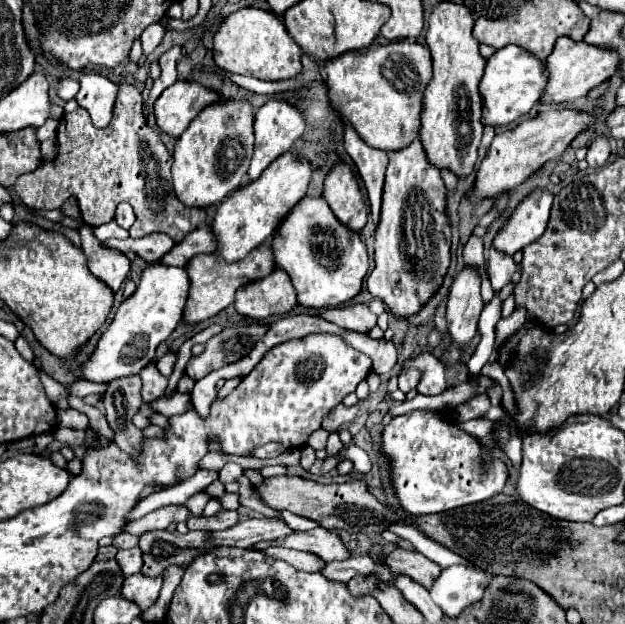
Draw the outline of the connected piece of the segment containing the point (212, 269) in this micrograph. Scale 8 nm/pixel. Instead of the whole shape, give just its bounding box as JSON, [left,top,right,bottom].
[182,239,276,323]

